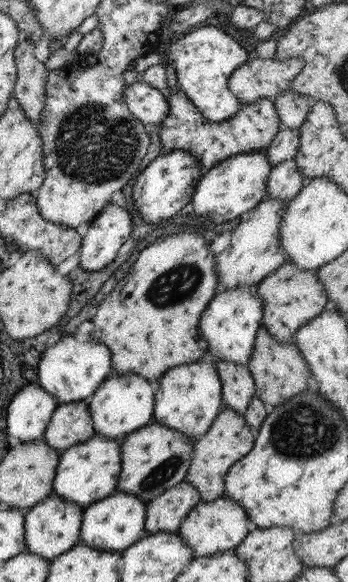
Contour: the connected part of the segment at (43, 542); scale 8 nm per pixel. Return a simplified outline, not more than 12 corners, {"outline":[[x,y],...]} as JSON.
{"outline":[[57,494],[23,517],[25,550],[51,559],[79,543],[83,508]]}

